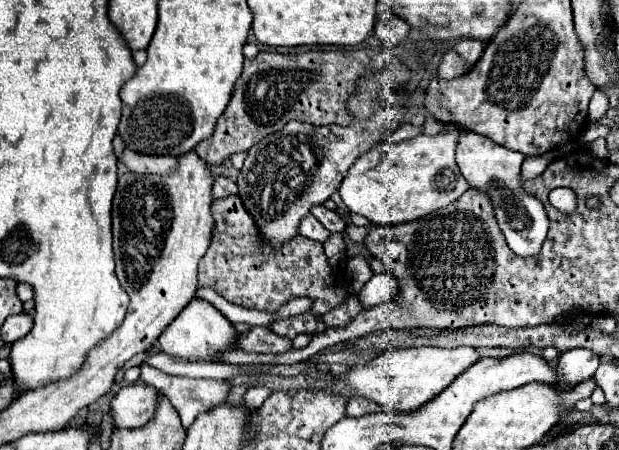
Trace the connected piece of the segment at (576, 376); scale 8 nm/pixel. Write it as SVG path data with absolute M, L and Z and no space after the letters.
M574 348L560 354L558 368L560 368L560 384L554 386L558 392L568 392L570 384L582 382L594 376L596 368L600 366L600 356L588 348Z

